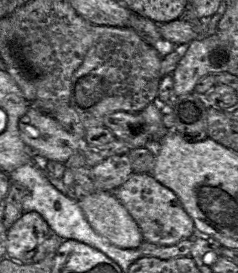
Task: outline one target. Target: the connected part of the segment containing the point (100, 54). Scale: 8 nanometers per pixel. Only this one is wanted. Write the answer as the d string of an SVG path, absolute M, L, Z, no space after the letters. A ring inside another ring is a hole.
M93 25L93 42L73 75L69 99L70 106L79 115L85 129L103 126L104 117L113 112L140 112L150 103L157 102L162 58L154 47L148 45L131 28Z

